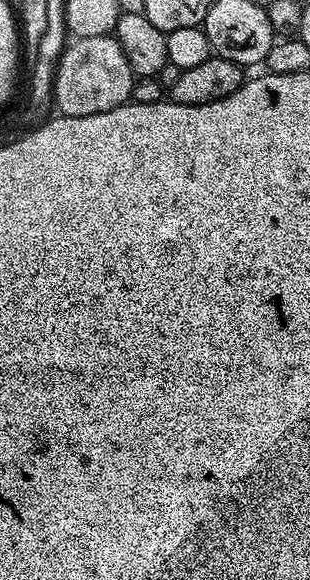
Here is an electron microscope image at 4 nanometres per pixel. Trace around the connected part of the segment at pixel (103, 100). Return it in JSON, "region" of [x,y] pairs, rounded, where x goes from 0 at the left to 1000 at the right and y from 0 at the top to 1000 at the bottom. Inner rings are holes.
{"region":[[[365,59],[281,67],[239,67],[200,90],[174,131],[168,178],[203,198],[284,202],[297,195],[335,195],[423,176],[439,131],[400,84],[387,84]]]}

